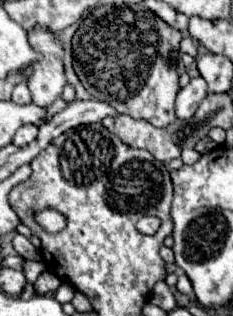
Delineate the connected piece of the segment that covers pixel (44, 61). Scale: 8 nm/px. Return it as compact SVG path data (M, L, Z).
M33 28L27 32L31 48L39 54L39 60L33 62L31 74L25 78L31 90L31 98L37 106L49 106L57 96L61 96L63 86L67 84L65 66L63 66L63 44L59 34L49 32L47 28Z

